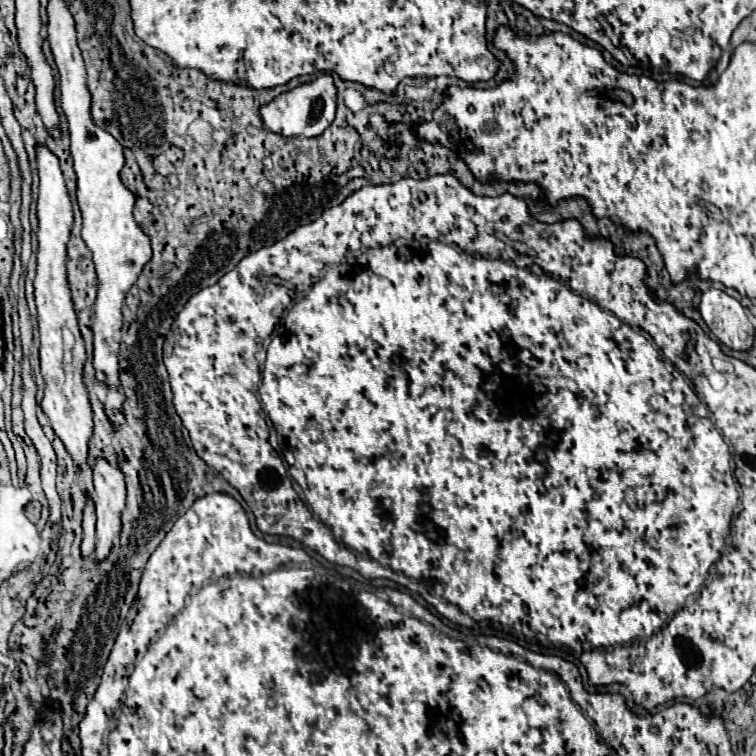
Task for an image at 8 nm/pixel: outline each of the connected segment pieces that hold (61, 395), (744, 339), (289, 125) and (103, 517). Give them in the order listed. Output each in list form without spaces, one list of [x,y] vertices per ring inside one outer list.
[[[36,146],[38,154],[38,272],[34,278],[38,324],[40,324],[40,366],[44,378],[44,398],[40,402],[44,414],[50,418],[50,424],[56,436],[64,442],[66,450],[72,454],[74,462],[82,466],[92,432],[92,408],[88,402],[86,388],[82,384],[84,368],[84,342],[78,330],[76,312],[70,298],[70,288],[66,282],[66,242],[70,238],[72,226],[72,204],[68,190],[64,186],[64,176],[58,164],[58,158],[48,152],[44,146]]]
[[[706,290],[700,300],[700,314],[710,332],[730,350],[748,352],[754,342],[754,326],[746,308],[722,290]]]
[[[322,74],[312,82],[300,84],[294,90],[276,96],[270,104],[260,108],[264,126],[270,132],[278,132],[282,136],[302,136],[302,138],[322,134],[334,120],[334,112],[336,112],[336,88],[330,74]]]
[[[104,456],[94,464],[94,504],[96,504],[96,560],[106,558],[114,538],[120,532],[120,510],[124,506],[126,488],[124,472],[118,464],[108,462]]]

